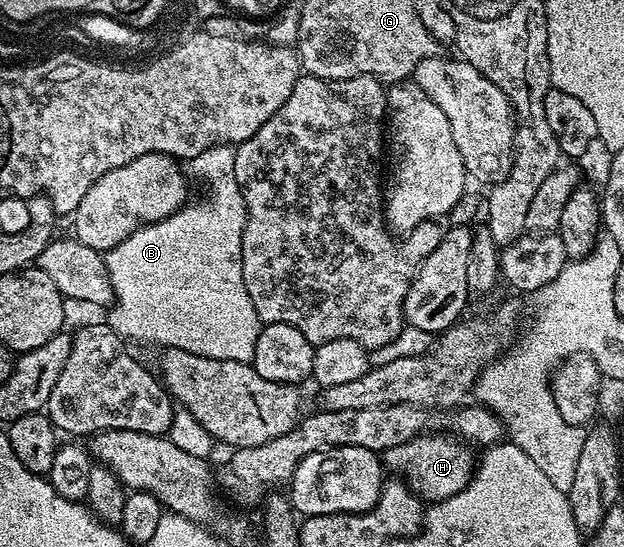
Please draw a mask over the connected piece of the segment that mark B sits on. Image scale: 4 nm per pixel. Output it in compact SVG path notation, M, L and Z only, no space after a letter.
M221 145L211 147L203 151L198 157L190 160L190 171L196 175L204 175L208 187L212 192L205 199L189 202L187 205L175 211L170 217L160 219L156 223L146 223L138 228L130 237L126 237L117 247L110 249L104 255L105 267L109 271L110 285L113 287L115 302L111 304L112 312L106 316L108 326L114 328L125 341L133 339L136 343L157 343L157 348L177 347L190 353L198 353L202 357L214 357L226 361L242 361L251 363L254 357L254 345L258 341L258 333L261 329L260 318L246 293L246 281L242 277L242 233L246 229L246 201L242 201L242 193L238 189L238 181L234 177L235 150L231 146Z

